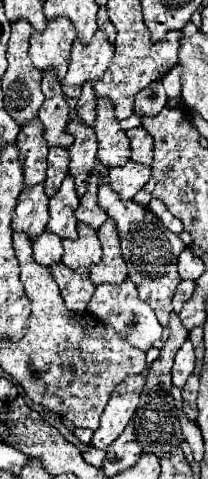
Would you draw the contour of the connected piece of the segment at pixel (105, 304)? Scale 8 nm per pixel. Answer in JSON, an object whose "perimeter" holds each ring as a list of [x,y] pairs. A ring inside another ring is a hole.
{"perimeter":[[[124,280],[120,286],[112,286],[112,284],[102,284],[96,288],[90,304],[88,304],[88,312],[96,318],[100,318],[104,324],[114,326],[132,346],[140,348],[140,350],[150,350],[154,346],[154,342],[160,340],[162,334],[162,326],[158,324],[158,318],[154,314],[154,310],[140,300],[138,290],[134,286],[134,282]]]}

